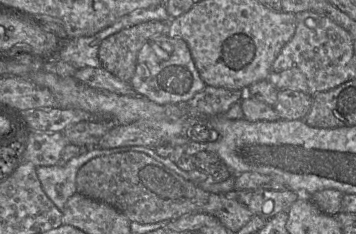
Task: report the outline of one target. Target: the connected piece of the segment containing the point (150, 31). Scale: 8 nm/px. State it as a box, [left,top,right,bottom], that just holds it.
[98,20,168,82]

